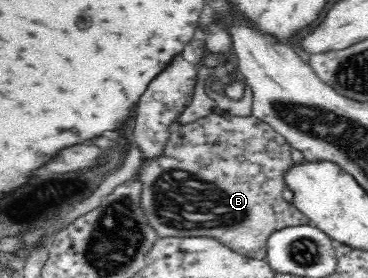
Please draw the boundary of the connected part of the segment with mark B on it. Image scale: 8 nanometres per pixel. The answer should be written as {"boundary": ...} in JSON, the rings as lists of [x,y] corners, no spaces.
{"boundary":[[[228,112],[224,115],[211,114],[205,118],[200,118],[191,123],[180,125],[174,128],[170,133],[168,144],[164,148],[164,152],[141,166],[139,172],[139,181],[142,185],[141,192],[141,207],[144,210],[144,217],[150,227],[152,227],[161,238],[166,237],[189,237],[190,235],[198,235],[205,237],[212,237],[218,239],[222,244],[230,247],[230,249],[241,253],[244,256],[262,260],[267,252],[267,240],[270,234],[277,230],[282,230],[287,226],[302,226],[310,224],[308,219],[300,210],[298,210],[293,203],[289,203],[282,197],[282,192],[286,188],[285,172],[294,164],[292,157],[290,157],[291,146],[287,140],[278,134],[268,123],[248,116],[242,118],[240,116],[231,116]]]}

